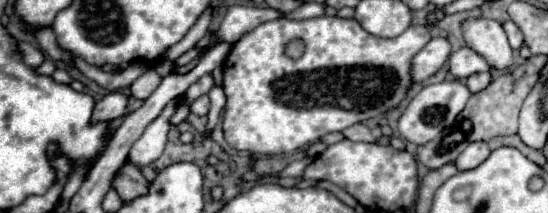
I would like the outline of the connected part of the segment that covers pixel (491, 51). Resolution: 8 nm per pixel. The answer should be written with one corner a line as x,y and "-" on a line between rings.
470,18
464,22
466,46
478,52
494,70
514,66
514,54
500,22
486,18

